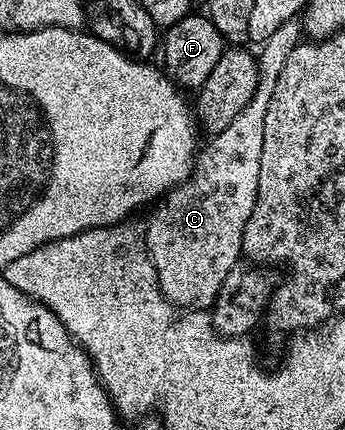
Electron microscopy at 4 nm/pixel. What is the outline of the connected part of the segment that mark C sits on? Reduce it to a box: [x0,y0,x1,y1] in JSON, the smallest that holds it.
[144,18,303,310]

